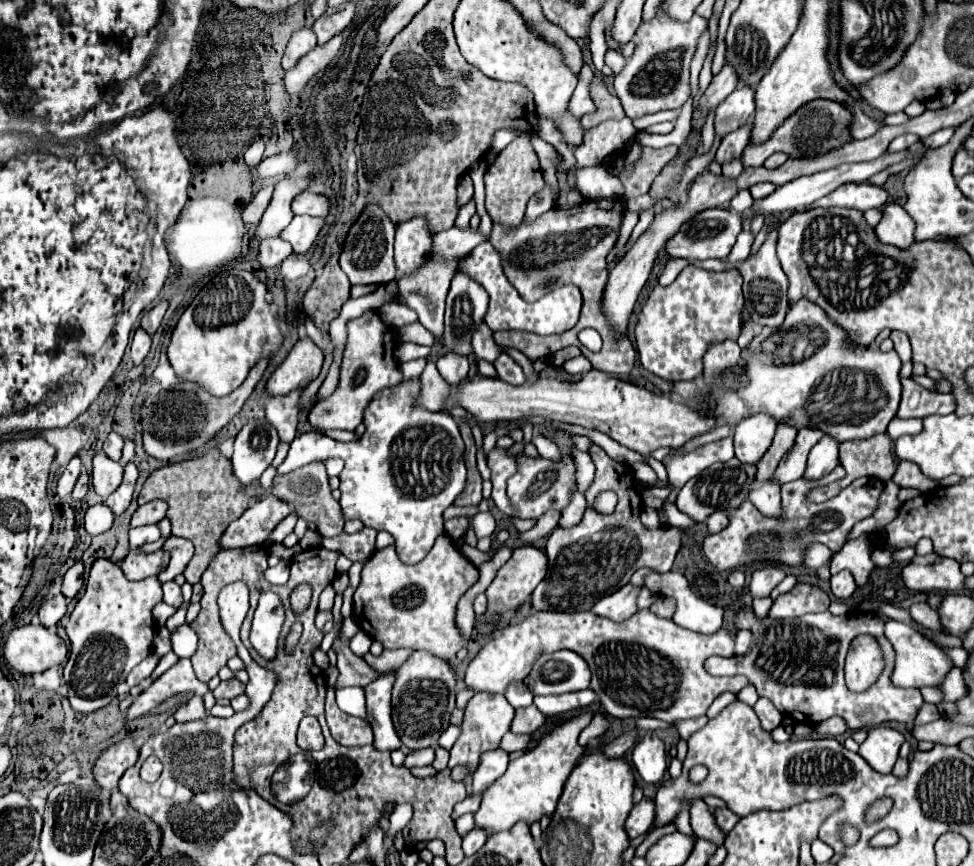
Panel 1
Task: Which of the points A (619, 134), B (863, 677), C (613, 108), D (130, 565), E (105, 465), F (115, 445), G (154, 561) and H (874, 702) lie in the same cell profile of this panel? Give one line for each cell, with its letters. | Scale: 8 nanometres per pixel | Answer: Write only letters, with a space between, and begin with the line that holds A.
A
B
C
D G
E
F
H

